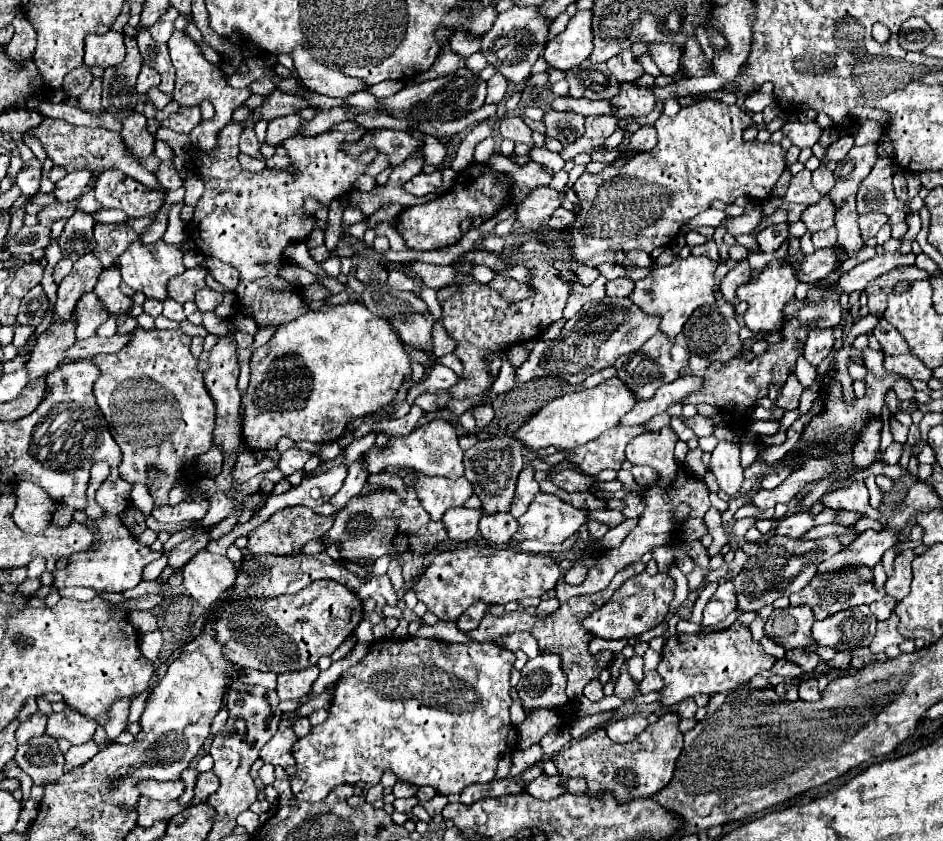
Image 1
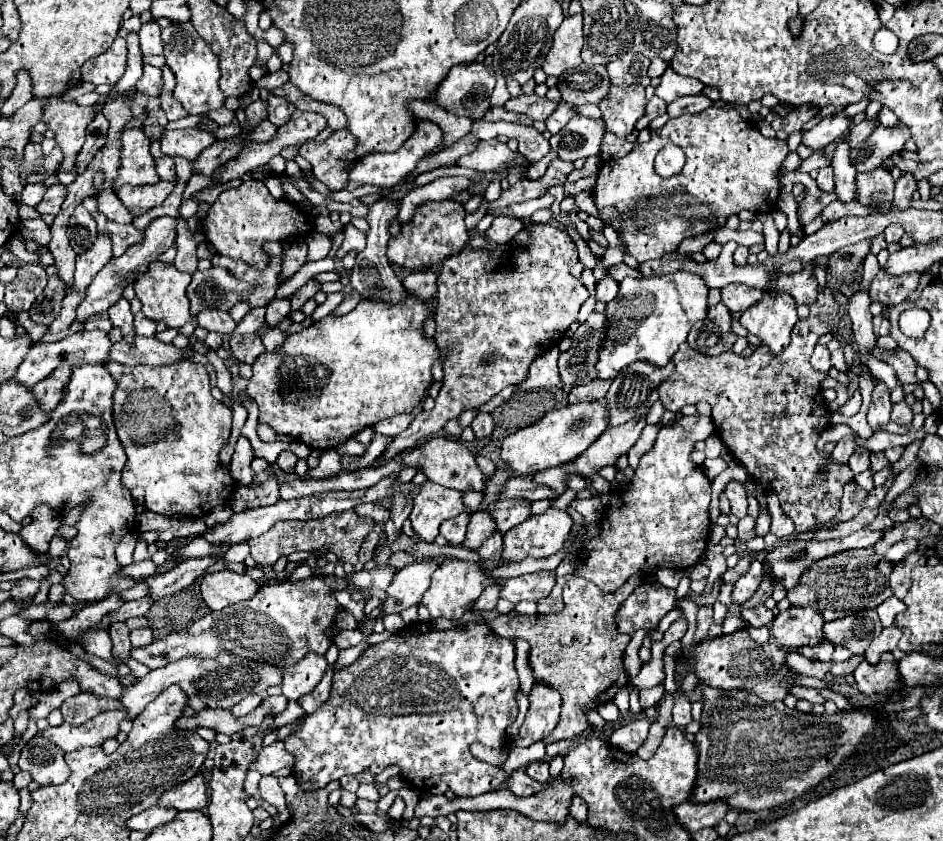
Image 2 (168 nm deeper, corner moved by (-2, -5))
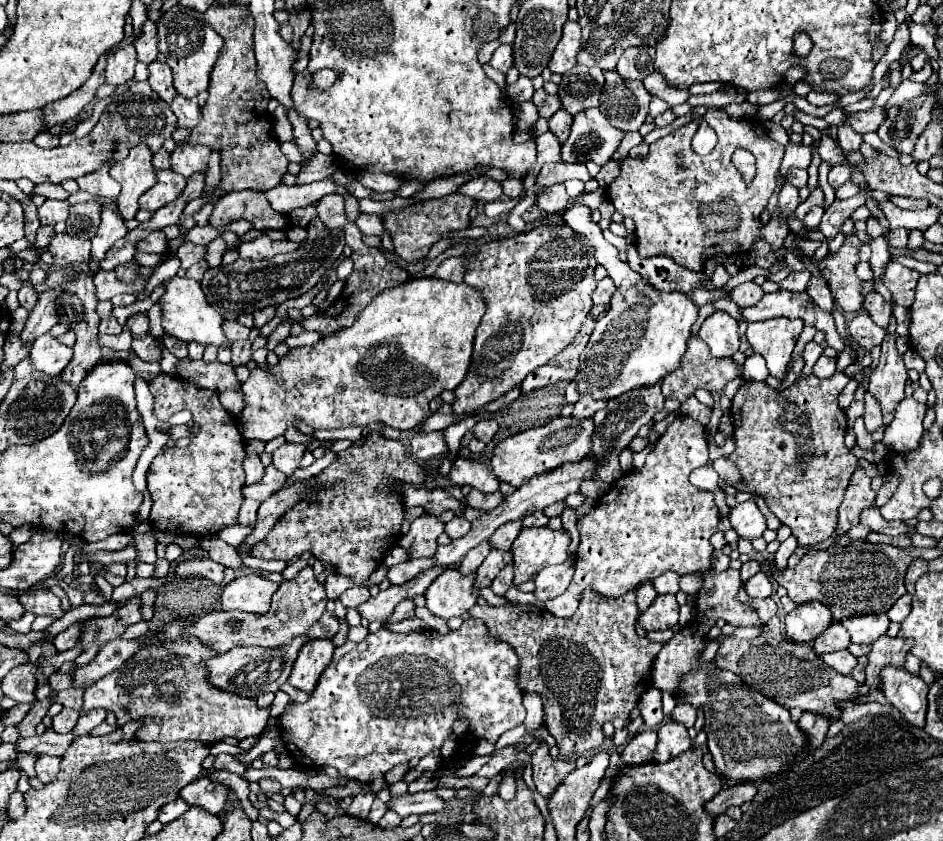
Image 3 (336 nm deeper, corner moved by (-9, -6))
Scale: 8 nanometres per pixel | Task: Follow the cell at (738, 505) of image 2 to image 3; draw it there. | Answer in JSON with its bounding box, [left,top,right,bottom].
[728,500,766,540]

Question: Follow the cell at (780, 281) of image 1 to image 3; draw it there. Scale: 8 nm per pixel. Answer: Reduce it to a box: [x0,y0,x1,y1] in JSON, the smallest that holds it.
[748,318,804,380]

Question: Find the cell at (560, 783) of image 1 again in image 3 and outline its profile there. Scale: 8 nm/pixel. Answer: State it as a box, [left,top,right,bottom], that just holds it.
[496,774,516,800]

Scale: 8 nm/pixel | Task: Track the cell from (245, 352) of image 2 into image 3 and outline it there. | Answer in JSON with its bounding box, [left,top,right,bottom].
[230,340,252,366]

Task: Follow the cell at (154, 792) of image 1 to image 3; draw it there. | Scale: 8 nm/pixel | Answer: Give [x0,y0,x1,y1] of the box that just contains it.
[180,778,232,814]

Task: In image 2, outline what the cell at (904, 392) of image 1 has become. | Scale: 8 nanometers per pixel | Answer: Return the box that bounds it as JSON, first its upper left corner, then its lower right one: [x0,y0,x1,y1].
[891,401,913,425]

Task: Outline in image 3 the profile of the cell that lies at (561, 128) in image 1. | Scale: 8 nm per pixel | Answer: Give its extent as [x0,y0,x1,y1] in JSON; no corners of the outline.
[562,108,624,166]

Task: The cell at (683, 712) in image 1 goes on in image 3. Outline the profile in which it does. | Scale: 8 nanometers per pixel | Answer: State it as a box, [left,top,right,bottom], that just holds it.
[672,704,696,728]

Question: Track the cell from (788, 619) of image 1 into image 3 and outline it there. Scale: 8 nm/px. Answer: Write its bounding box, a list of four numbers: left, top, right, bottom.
[784,600,832,644]

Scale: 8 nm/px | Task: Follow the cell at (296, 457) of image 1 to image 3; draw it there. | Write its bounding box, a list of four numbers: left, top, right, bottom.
[272,442,306,476]

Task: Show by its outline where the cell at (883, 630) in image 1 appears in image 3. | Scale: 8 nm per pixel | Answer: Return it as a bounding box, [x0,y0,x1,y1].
[866,636,912,690]

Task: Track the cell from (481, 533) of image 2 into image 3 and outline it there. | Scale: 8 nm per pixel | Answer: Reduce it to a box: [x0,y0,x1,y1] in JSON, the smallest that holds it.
[458,542,490,576]

